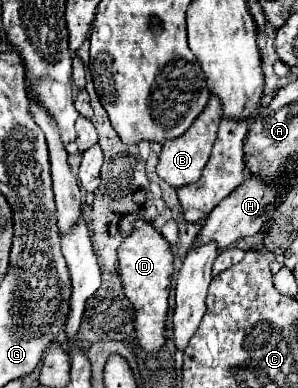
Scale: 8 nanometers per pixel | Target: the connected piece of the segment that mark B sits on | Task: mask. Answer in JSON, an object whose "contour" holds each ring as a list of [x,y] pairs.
{"contour":[[[211,96],[205,110],[197,116],[197,120],[191,124],[191,128],[185,134],[181,134],[175,140],[163,142],[163,150],[159,154],[159,164],[157,164],[157,174],[167,184],[171,184],[173,188],[179,188],[185,184],[193,184],[201,176],[209,148],[211,148],[211,142],[215,140],[215,134],[217,134],[219,120],[221,120],[221,102],[219,102],[219,98]]]}

